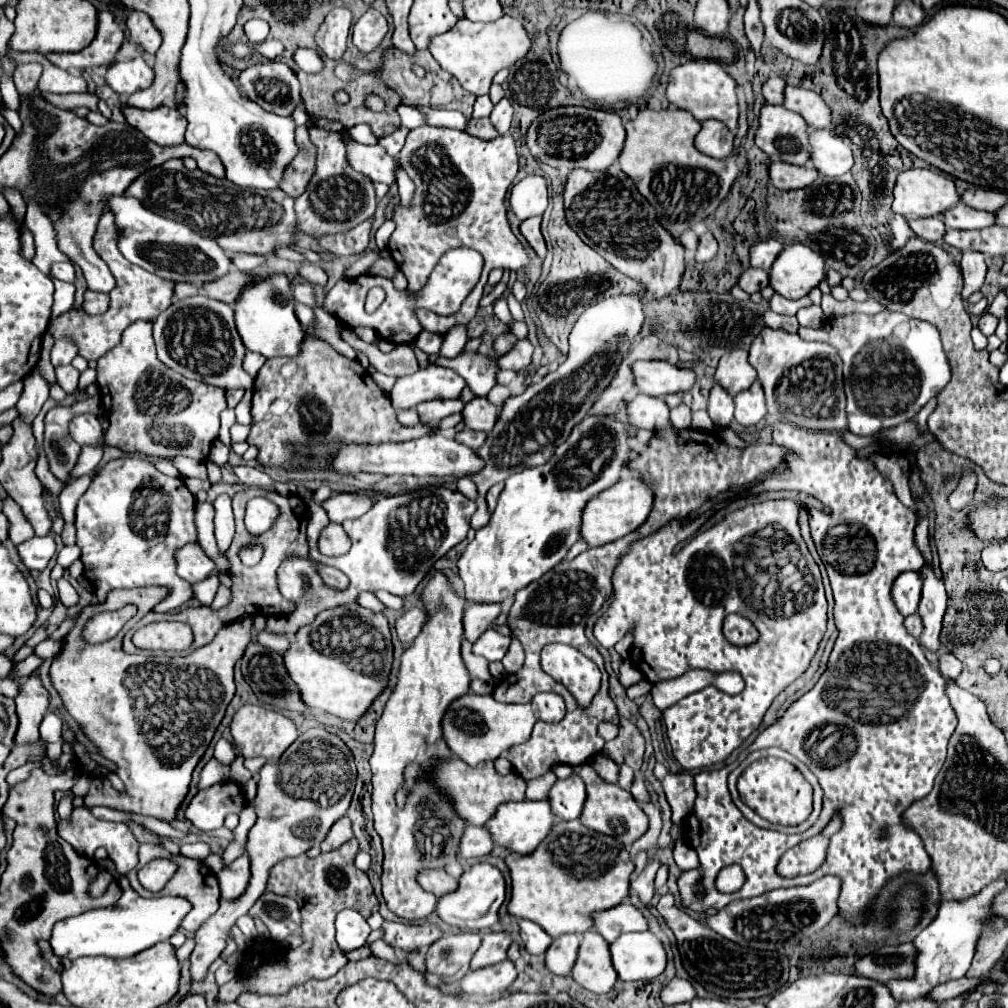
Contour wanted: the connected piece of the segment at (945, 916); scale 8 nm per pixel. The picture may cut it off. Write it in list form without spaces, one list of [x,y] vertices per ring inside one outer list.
[[[1001,873],[995,883],[991,883],[987,889],[983,889],[975,897],[969,897],[963,901],[941,903],[939,913],[933,919],[933,923],[927,925],[913,941],[915,947],[919,949],[919,957],[915,963],[917,965],[915,977],[913,979],[897,979],[897,981],[887,983],[893,997],[905,999],[905,1001],[913,999],[913,997],[923,997],[929,989],[933,989],[939,983],[963,977],[973,959],[975,945],[979,943],[979,937],[983,935],[983,925],[987,923],[987,925],[991,925],[991,929],[1003,929],[1003,925],[1007,925],[1007,921],[1003,921],[1003,917],[999,917],[993,911],[993,901],[999,893],[1003,893],[1003,887],[1007,887],[1007,873]]]

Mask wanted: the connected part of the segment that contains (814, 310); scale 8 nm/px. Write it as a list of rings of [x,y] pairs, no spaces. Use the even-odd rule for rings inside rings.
[[[811,305],[811,307],[803,307],[797,313],[797,319],[799,319],[799,325],[805,325],[805,327],[821,327],[825,321],[825,315],[819,305]]]

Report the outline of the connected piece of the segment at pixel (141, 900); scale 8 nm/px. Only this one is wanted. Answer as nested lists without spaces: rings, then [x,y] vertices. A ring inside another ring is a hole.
[[[125,876],[121,877],[119,884],[123,895],[115,907],[91,909],[79,917],[59,921],[53,927],[51,947],[57,957],[77,959],[83,955],[105,955],[113,959],[127,959],[159,941],[169,941],[193,907],[185,897],[139,897]]]

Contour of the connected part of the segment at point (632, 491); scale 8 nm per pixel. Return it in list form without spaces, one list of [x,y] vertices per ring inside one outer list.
[[[625,471],[611,489],[595,495],[591,503],[585,505],[581,517],[581,537],[589,547],[601,547],[605,543],[625,537],[627,533],[633,533],[647,519],[651,511],[651,501],[653,495],[649,487],[639,479],[639,475],[633,471]]]

